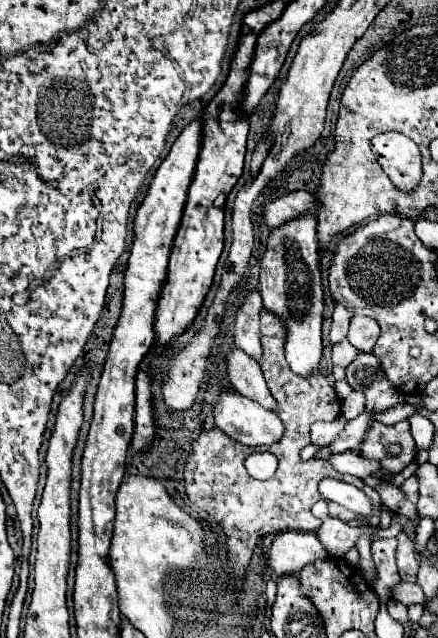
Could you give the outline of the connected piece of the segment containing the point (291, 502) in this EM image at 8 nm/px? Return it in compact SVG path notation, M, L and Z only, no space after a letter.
M262 324L260 326L260 340L262 340L262 358L258 360L260 370L264 372L266 384L270 394L276 400L276 416L284 424L284 434L282 440L276 444L266 446L266 452L272 452L278 456L278 470L272 478L268 480L254 480L246 468L244 460L252 452L256 452L254 446L244 446L242 442L232 440L226 436L220 428L210 428L204 430L198 440L192 446L192 452L188 456L188 464L184 468L184 484L186 484L186 496L190 498L192 504L208 512L210 518L218 526L224 528L226 534L226 550L228 550L228 566L232 568L230 572L218 572L216 580L212 582L212 590L224 590L232 588L236 594L242 590L242 580L246 574L246 568L250 564L252 552L256 548L256 542L272 532L282 532L282 530L310 530L314 532L320 528L322 520L318 520L312 514L312 506L320 500L318 494L318 482L326 476L344 480L354 484L356 488L364 490L364 494L372 500L372 514L368 516L368 522L376 528L378 526L378 508L380 508L380 496L374 488L362 484L360 478L334 472L330 468L328 460L306 460L302 462L300 450L310 442L310 426L318 420L326 418L338 418L340 416L340 398L336 390L332 388L330 380L324 378L320 371L312 372L310 376L298 376L290 370L286 358L284 358L284 344L286 344L286 328L280 328L280 324Z

